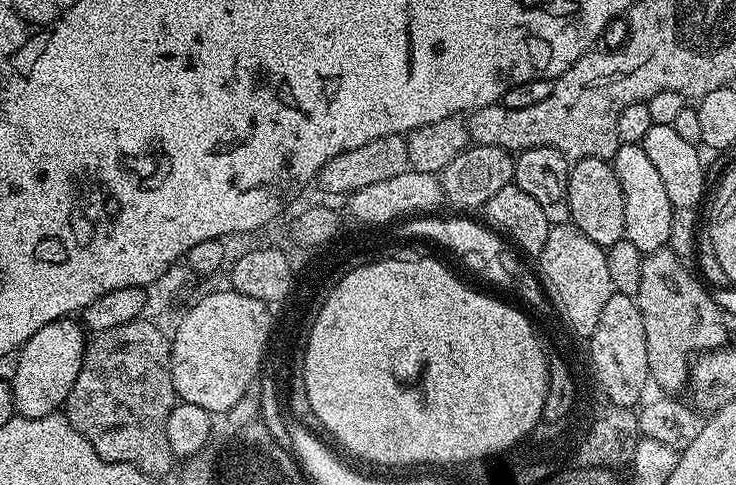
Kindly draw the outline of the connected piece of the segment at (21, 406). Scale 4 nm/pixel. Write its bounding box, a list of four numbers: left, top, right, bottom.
[10,319,86,418]

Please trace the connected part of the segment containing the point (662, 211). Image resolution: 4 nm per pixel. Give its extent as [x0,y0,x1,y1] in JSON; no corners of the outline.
[611,144,672,254]

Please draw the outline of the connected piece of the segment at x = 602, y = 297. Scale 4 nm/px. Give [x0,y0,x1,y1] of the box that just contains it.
[538,223,613,336]

